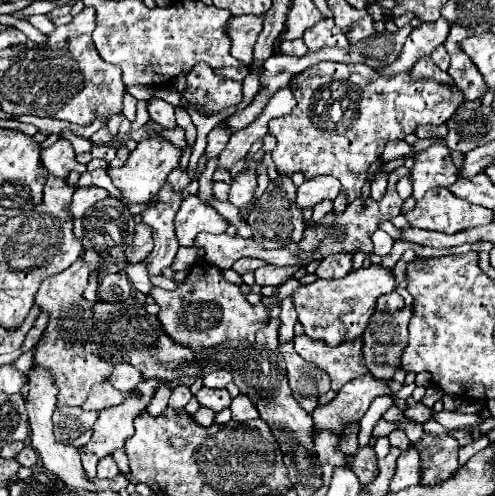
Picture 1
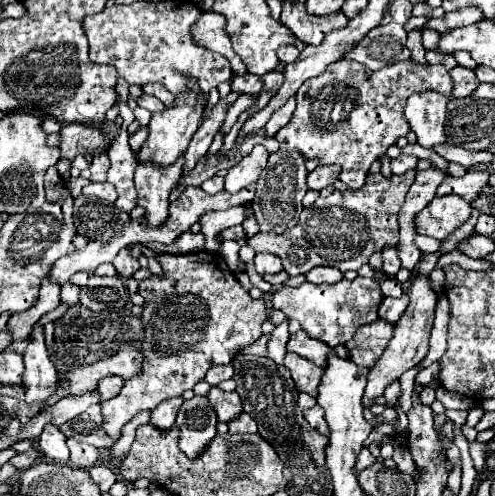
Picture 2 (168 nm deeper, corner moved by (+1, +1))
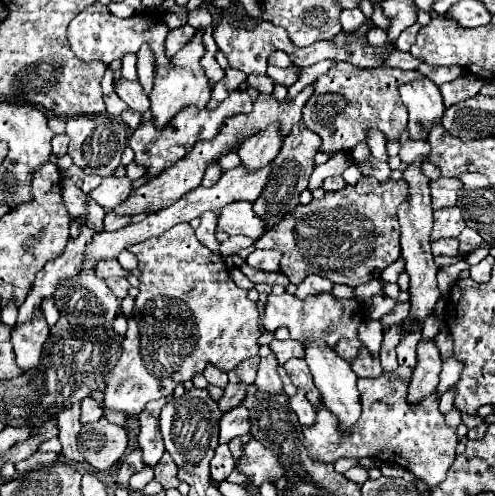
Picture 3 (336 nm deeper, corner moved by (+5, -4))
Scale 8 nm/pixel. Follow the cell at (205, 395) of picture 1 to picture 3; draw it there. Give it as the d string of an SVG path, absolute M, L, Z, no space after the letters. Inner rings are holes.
M237 406L237 408L231 408L227 412L223 412L221 420L219 420L219 442L229 442L233 440L235 436L241 436L241 434L249 434L249 412L245 406Z

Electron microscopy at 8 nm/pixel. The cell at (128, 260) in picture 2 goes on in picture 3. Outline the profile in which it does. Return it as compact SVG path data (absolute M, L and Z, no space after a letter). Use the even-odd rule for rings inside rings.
M111 276L111 278L107 278L105 282L107 282L107 286L113 290L113 294L115 294L119 300L127 296L127 290L129 290L127 278L123 278L123 276Z

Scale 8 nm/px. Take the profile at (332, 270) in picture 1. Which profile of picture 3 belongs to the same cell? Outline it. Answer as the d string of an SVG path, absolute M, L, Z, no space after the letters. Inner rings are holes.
M311 274L311 276L307 276L307 278L297 286L295 296L303 298L303 296L319 294L319 292L329 292L333 286L335 286L335 284L331 284L331 280L321 278L321 276L317 276L317 274Z

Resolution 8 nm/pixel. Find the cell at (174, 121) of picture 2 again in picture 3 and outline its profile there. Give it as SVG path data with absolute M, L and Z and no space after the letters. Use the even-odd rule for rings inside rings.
M199 30L199 36L195 36L195 40L191 40L191 44L187 44L187 48L179 50L171 58L171 68L155 70L155 86L153 86L153 92L149 94L149 100L151 100L151 112L153 112L153 122L155 122L157 130L163 130L175 118L175 114L179 114L183 108L195 106L201 110L201 108L205 108L205 104L211 98L211 88L209 88L207 76L199 64L201 56L205 54L201 34L203 32Z

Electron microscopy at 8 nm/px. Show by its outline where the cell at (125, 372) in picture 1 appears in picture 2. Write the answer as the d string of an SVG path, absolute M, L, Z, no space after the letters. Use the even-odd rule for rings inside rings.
M115 375L113 377L103 377L99 381L99 385L97 385L97 391L99 391L101 401L107 401L107 399L119 395L121 387L123 387L123 379L121 377L115 377Z

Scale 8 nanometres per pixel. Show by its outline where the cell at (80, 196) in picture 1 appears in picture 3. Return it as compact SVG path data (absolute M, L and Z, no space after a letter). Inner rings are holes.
M105 176L103 182L89 192L89 196L105 210L117 208L123 200L127 200L131 192L131 180L129 178L115 178L115 176Z

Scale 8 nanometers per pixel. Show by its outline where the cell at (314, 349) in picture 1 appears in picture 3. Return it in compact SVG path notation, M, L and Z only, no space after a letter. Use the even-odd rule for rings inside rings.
M273 340L269 346L275 352L279 364L285 364L289 358L303 358L305 356L305 348L297 340L285 340L285 342Z

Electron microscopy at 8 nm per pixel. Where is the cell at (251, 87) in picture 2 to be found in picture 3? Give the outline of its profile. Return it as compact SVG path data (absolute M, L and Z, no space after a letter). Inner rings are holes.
M247 76L247 86L255 88L261 94L271 94L273 88L275 88L273 80L267 78L267 76Z

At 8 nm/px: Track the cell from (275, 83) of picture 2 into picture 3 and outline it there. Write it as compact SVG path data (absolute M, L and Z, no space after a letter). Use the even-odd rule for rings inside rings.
M269 66L269 68L267 68L267 76L269 76L275 84L283 84L283 86L287 86L287 88L297 82L295 66L291 66L291 68L275 68L275 66Z

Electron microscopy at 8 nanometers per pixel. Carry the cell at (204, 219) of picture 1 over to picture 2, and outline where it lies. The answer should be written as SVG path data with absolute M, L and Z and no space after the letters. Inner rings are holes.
M245 205L231 207L231 209L225 209L225 211L205 213L205 215L199 219L199 223L203 225L201 233L207 237L205 249L207 249L207 251L217 251L217 249L219 249L219 239L217 239L217 235L219 235L223 229L227 229L227 227L241 225L247 217L249 217L249 209L247 209Z

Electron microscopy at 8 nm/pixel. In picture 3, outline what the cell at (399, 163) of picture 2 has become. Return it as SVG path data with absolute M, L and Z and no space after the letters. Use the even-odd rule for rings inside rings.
M371 160L369 164L359 166L359 170L363 172L363 176L373 176L373 178L377 178L379 182L387 182L389 176L391 176L391 172L393 172L387 162L379 162L379 160L377 160L375 164L373 164L373 160Z

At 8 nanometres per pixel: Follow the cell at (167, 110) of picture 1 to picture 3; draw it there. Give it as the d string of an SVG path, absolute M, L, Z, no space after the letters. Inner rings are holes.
M119 80L119 84L115 86L115 92L119 94L119 98L135 112L147 112L151 102L149 96L143 92L139 82L127 82L127 80Z

